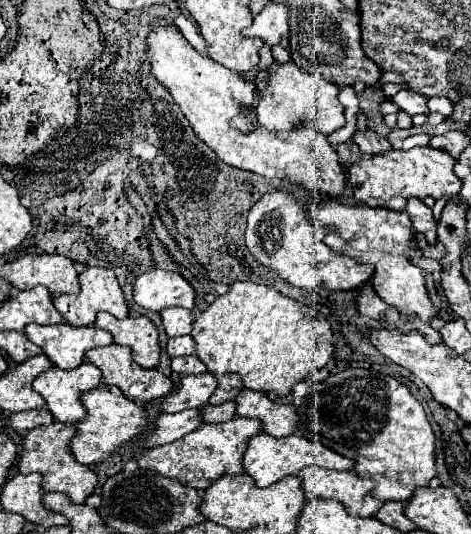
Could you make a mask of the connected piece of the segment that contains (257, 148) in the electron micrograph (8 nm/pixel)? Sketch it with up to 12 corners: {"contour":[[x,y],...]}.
{"contour":[[150,25],[152,75],[230,167],[330,197],[346,177],[314,127],[270,133],[254,83]]}

